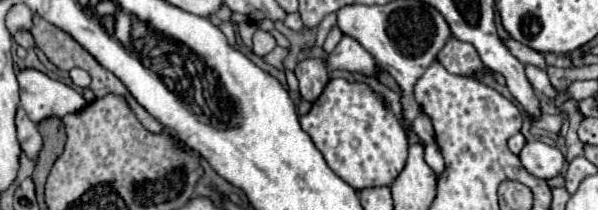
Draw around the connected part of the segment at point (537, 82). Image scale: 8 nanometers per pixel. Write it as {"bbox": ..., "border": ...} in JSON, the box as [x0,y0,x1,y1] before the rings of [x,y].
{"bbox":[525,65,555,99],"border":[[[527,65],[525,73],[527,73],[527,79],[531,81],[531,85],[533,85],[533,89],[537,93],[543,93],[549,99],[555,97],[555,87],[551,87],[551,81],[549,81],[549,77],[547,77],[547,73],[543,69],[539,69],[535,65]]]}

